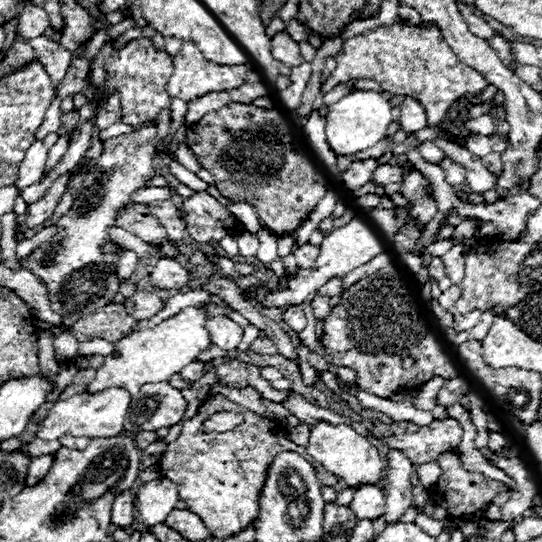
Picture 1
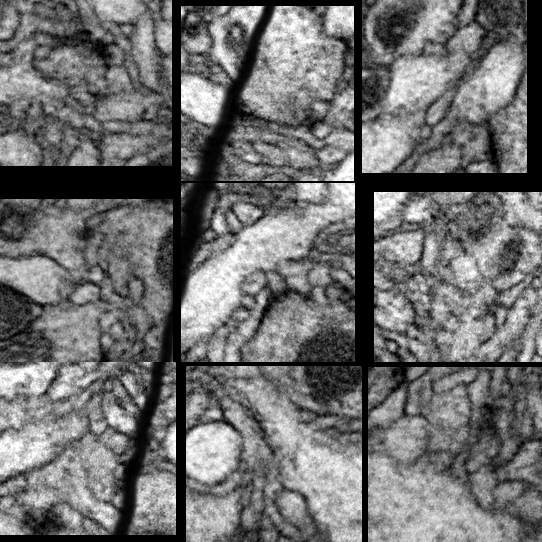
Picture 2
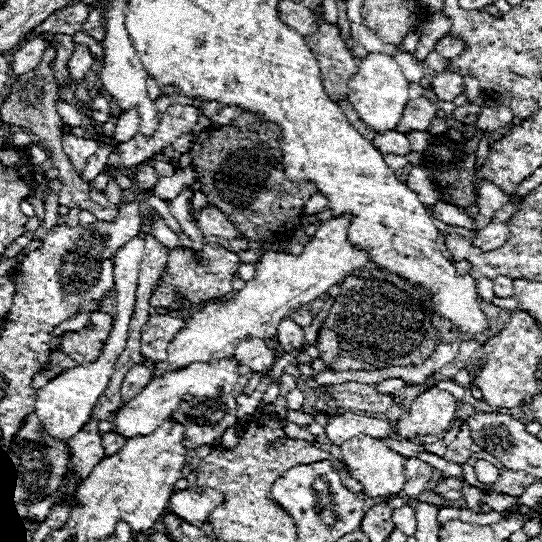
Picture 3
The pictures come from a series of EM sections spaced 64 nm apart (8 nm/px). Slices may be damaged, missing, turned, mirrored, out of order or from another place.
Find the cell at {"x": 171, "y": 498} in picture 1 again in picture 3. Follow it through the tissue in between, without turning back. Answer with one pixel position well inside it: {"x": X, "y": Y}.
{"x": 193, "y": 506}

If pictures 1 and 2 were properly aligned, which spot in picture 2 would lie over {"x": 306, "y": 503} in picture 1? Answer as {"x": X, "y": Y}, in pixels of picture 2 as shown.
{"x": 230, "y": 51}

